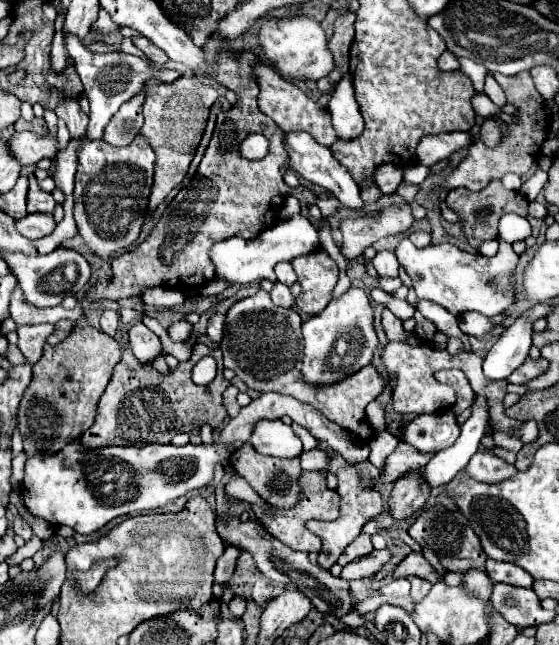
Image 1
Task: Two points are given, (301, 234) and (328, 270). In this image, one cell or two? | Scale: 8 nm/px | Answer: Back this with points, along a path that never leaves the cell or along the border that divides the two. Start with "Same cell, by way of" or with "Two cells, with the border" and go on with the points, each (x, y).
Two cells, with the border (291, 262), (294, 258), (305, 256), (308, 254), (313, 254), (314, 252), (316, 252), (316, 250), (319, 250), (321, 248)

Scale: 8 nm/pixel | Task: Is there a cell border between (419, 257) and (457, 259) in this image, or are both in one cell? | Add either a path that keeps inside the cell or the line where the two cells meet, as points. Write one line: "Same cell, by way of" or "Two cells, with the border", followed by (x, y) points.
Same cell, by way of (438, 260)

